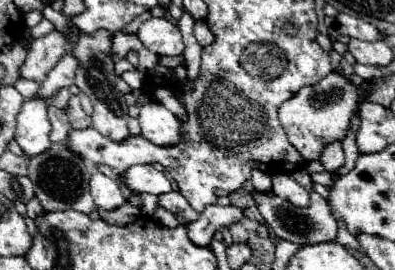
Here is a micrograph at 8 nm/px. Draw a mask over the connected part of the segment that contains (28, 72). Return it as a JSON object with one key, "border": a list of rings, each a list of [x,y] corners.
{"border":[[[51,31],[41,39],[31,41],[31,51],[21,67],[21,77],[43,83],[53,65],[71,49],[67,35],[61,31]]]}

